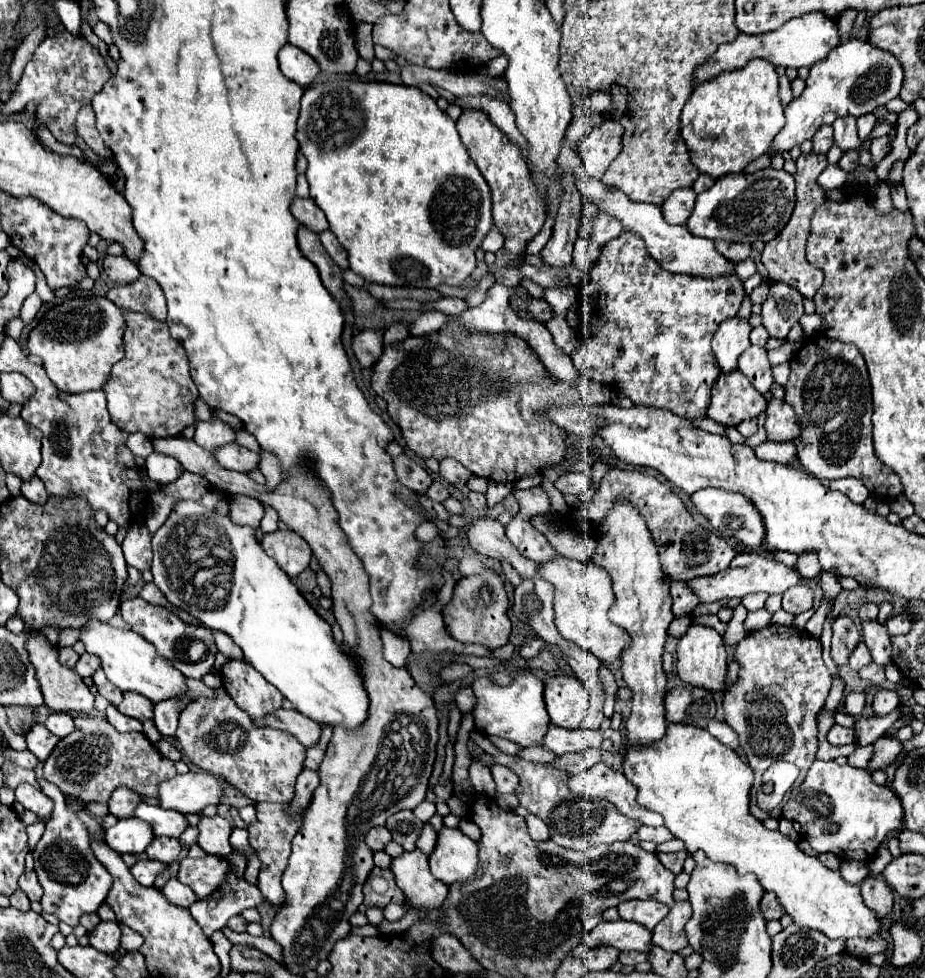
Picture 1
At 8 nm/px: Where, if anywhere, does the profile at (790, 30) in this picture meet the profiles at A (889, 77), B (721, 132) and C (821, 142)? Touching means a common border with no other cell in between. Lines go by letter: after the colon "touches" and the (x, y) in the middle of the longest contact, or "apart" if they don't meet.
A: touches (824, 58)
B: touches (737, 68)
C: apart

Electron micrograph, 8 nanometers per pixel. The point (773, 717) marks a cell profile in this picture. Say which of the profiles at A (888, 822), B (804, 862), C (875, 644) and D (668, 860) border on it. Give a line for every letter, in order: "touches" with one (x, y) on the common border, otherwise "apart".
A: touches (809, 768)
B: touches (749, 795)
C: apart
D: apart

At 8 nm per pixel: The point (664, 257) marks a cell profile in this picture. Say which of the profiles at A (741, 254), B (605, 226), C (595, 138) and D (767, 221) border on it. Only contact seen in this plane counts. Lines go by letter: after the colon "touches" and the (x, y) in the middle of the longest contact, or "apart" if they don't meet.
A: touches (722, 254)
B: touches (612, 215)
C: touches (585, 169)
D: touches (698, 236)

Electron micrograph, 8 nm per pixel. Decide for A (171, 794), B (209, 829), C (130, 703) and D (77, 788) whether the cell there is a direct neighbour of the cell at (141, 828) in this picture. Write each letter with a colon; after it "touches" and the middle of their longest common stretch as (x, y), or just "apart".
A: apart
B: apart
C: apart
D: apart

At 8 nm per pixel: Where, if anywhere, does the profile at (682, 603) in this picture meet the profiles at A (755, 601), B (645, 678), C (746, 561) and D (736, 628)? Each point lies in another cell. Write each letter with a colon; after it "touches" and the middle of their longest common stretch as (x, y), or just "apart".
A: apart
B: touches (671, 600)
C: touches (693, 591)
D: apart

